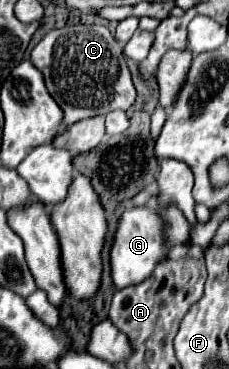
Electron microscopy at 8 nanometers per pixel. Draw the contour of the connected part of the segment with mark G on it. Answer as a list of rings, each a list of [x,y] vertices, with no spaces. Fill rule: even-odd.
[[[131,207],[125,209],[119,217],[117,231],[113,237],[109,263],[111,263],[111,279],[115,289],[123,289],[129,285],[141,283],[141,279],[147,279],[153,271],[153,267],[165,259],[167,249],[161,241],[161,219],[151,207]]]

